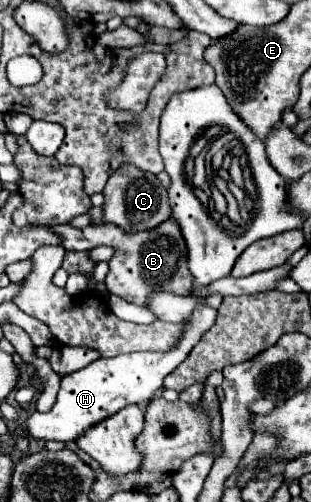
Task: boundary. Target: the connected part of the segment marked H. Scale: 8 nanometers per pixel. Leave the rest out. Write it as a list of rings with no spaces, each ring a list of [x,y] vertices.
[[[198,307],[194,317],[190,317],[190,327],[170,353],[128,353],[110,359],[98,359],[80,371],[62,377],[58,399],[48,413],[32,413],[26,421],[28,435],[44,441],[74,441],[86,427],[110,417],[110,413],[122,409],[128,403],[146,403],[162,387],[162,379],[172,373],[190,353],[190,349],[200,341],[200,337],[214,325],[216,311],[210,307]]]

